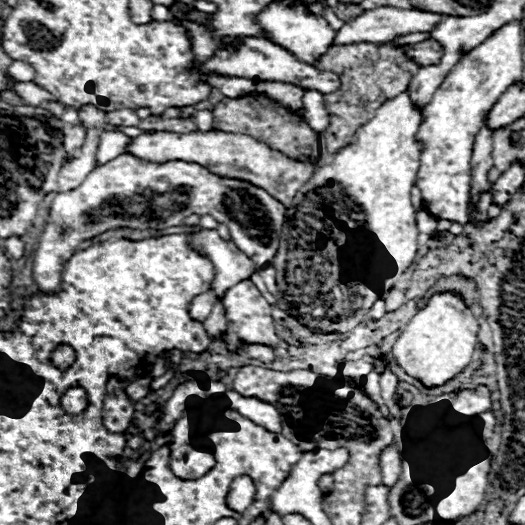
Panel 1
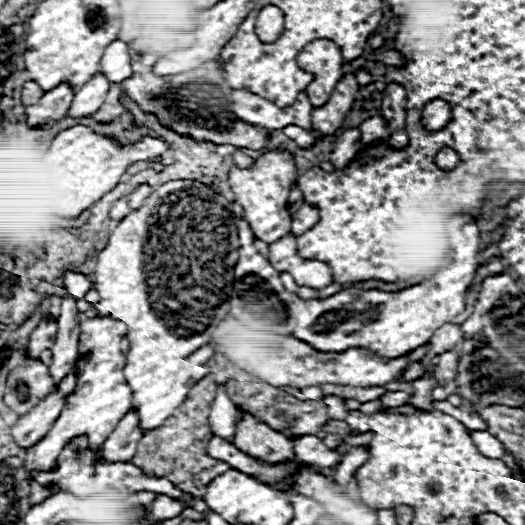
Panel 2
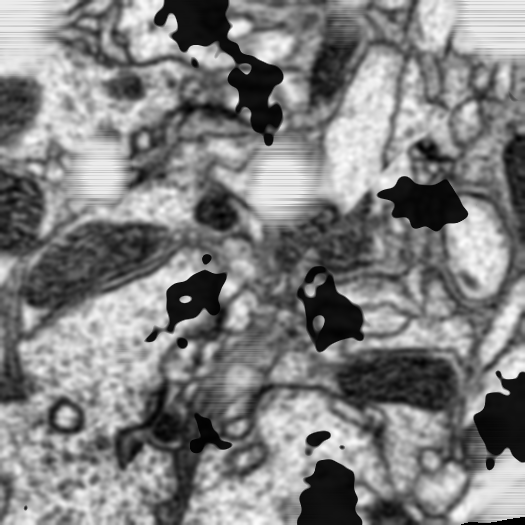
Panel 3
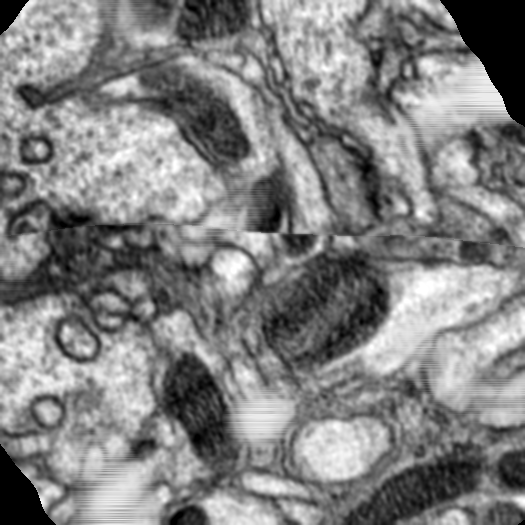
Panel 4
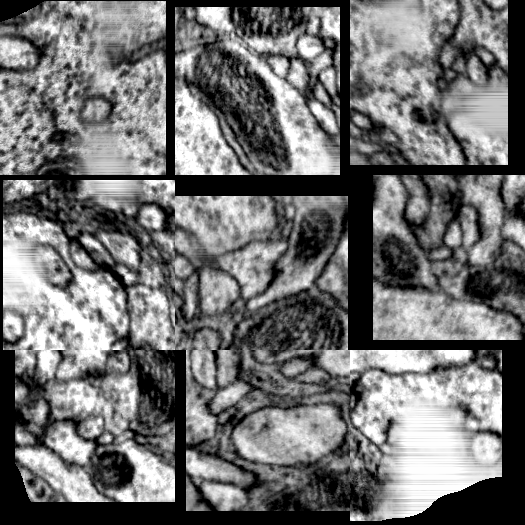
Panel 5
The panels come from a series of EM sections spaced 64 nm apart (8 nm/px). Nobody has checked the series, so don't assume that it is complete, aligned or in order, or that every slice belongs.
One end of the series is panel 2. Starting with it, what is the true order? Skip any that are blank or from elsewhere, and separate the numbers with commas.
2, 1, 4, 5, 3

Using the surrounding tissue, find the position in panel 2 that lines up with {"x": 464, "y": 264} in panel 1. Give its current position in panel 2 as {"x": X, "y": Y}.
{"x": 48, "y": 257}

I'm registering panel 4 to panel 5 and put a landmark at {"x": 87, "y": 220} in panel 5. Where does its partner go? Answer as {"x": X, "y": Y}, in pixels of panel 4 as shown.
{"x": 98, "y": 271}

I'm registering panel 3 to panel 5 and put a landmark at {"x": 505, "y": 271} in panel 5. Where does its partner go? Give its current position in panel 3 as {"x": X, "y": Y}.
{"x": 318, "y": 68}

